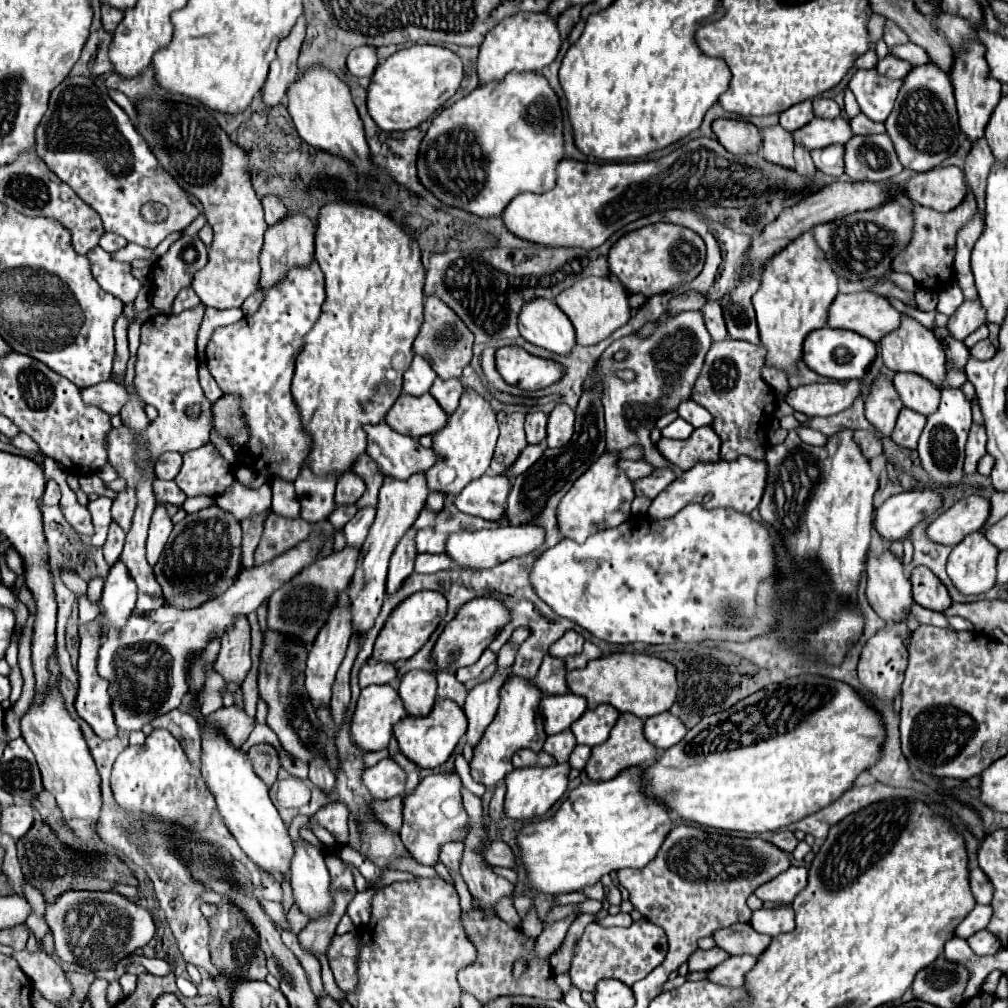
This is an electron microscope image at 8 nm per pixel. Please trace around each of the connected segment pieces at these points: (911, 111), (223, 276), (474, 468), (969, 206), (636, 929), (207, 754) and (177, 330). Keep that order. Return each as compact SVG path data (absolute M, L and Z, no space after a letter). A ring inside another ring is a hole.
M932 63L912 67L912 71L904 77L894 109L884 125L904 169L926 173L938 167L944 159L956 153L960 145L960 127L950 77L944 75L944 71L940 71L938 67L932 67Z
M138 103L136 107L138 107L138 127L136 127L138 133L148 141L158 163L178 181L178 185L200 201L200 205L204 207L204 215L214 229L208 265L200 273L196 273L196 279L192 279L192 289L206 307L214 309L242 307L246 297L258 291L260 283L258 257L262 251L264 233L268 229L268 225L264 223L262 203L250 185L246 153L228 139L228 135L220 129L216 119L212 117L212 111L200 107L200 103Z
M464 391L458 409L448 419L448 425L432 435L432 449L436 453L436 463L424 473L428 489L444 493L448 499L458 497L458 493L470 481L486 473L494 455L496 441L498 441L496 413L490 409L488 401L484 401L478 393Z
M972 191L968 199L964 199L962 207L956 207L948 213L938 213L934 209L922 207L914 203L914 231L910 243L894 257L892 269L910 273L914 281L930 291L942 291L954 281L954 255L956 255L956 235L958 231L976 215L976 201L972 199Z
M648 919L634 921L630 927L602 927L598 923L588 923L582 939L576 945L572 959L570 979L580 991L594 993L598 981L620 979L626 985L634 985L644 979L654 967L658 967L668 953L668 939L662 927Z
M200 729L202 733L202 775L208 783L208 789L212 791L218 813L222 815L226 827L236 837L242 851L268 875L272 875L276 881L290 877L290 863L294 857L294 845L288 835L288 829L278 815L276 807L272 805L268 797L266 785L256 777L252 771L252 765L248 763L248 757L234 749L224 735L216 729Z
M202 305L180 315L156 315L142 325L134 385L138 393L144 393L144 403L150 403L158 409L156 421L152 421L148 431L144 431L144 439L148 439L148 451L152 451L156 459L166 451L178 451L184 455L210 441L208 419L212 419L212 405L198 383L196 361L196 333L202 323L204 309L206 307ZM194 403L200 405L200 415L196 419L186 413L186 409Z

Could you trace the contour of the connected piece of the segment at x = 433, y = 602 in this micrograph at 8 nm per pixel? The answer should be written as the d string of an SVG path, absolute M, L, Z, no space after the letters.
M418 591L418 593L410 595L388 617L384 629L380 631L380 635L376 639L372 659L388 661L388 663L396 663L400 659L410 659L430 639L430 635L436 631L436 627L444 619L444 615L446 615L446 599L444 599L442 593L438 593L438 591Z

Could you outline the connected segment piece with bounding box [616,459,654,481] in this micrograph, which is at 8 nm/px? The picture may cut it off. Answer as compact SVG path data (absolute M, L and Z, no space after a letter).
M620 459L616 463L616 467L620 467L620 471L624 471L628 475L628 479L632 479L632 481L640 479L640 477L646 477L646 475L650 475L654 471L644 461L626 461L626 459Z

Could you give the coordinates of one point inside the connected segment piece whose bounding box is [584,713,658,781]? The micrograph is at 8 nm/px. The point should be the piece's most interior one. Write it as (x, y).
(627, 746)

